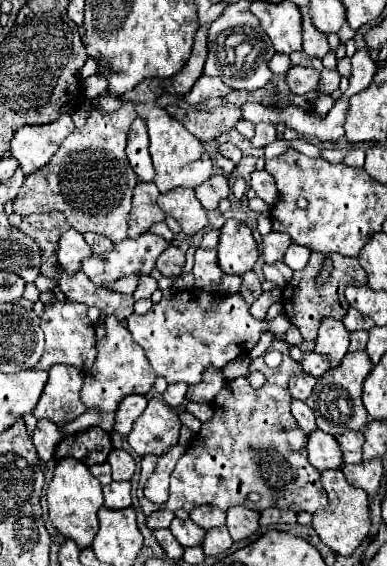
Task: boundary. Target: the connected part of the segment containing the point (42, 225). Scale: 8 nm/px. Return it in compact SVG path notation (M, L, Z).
M47 212L47 214L31 214L25 216L19 230L25 232L27 236L31 236L43 252L43 266L41 266L41 274L47 278L57 278L57 244L63 232L67 232L71 226L65 220L65 216L61 212Z

